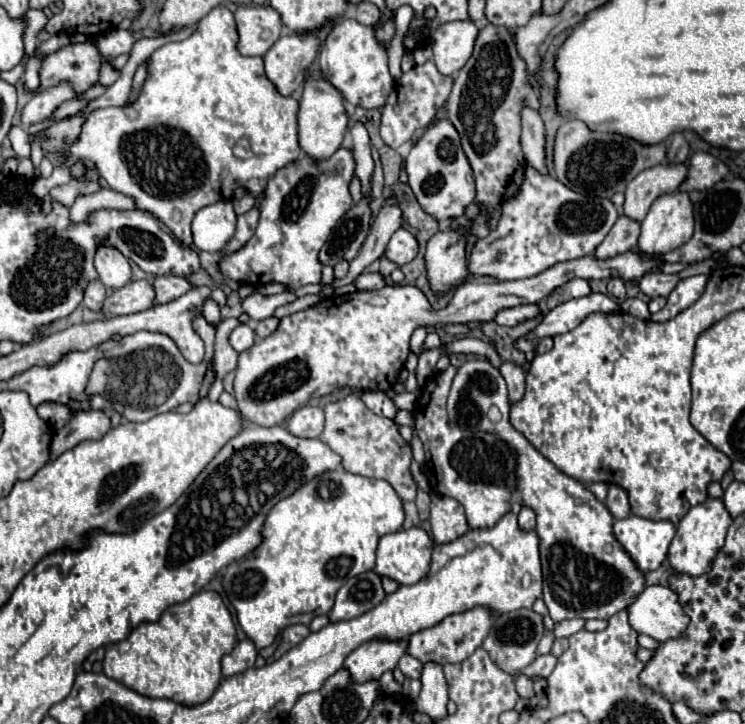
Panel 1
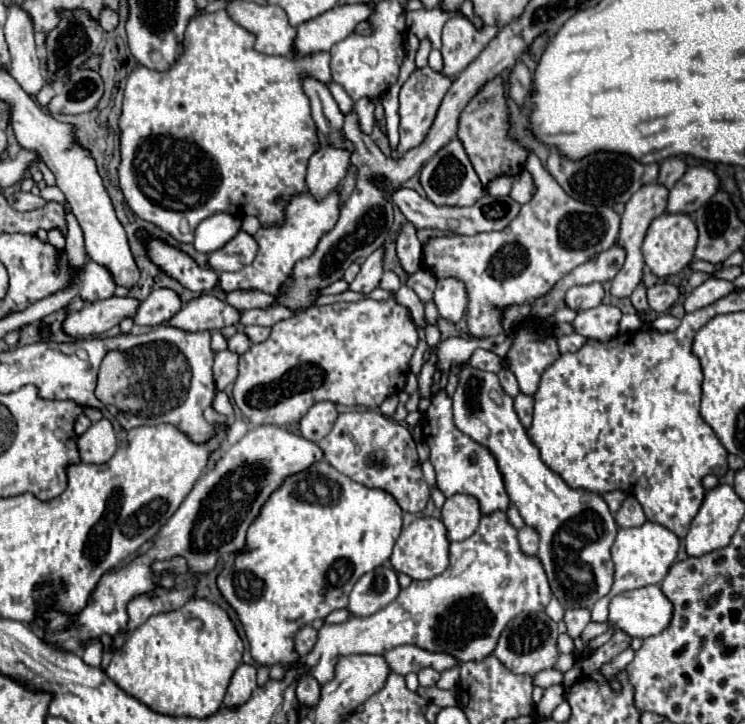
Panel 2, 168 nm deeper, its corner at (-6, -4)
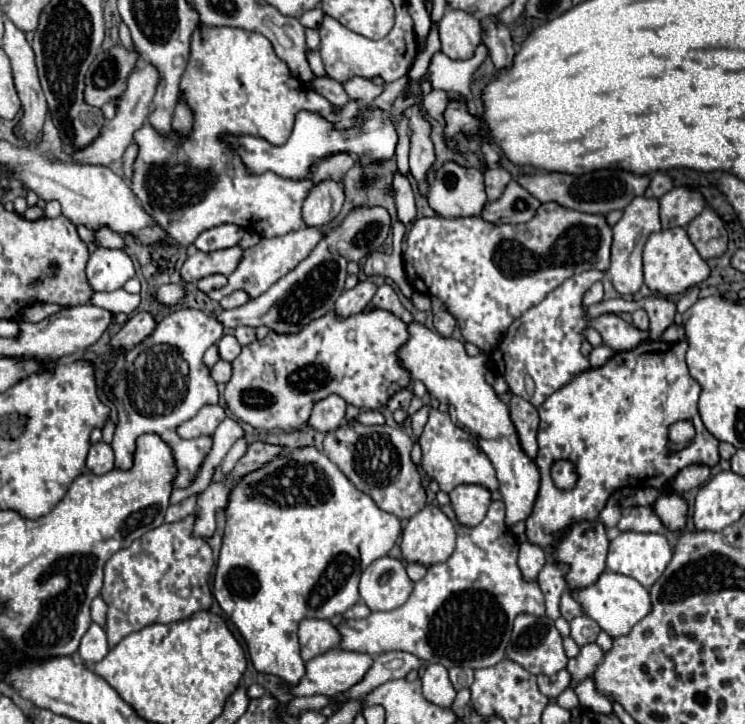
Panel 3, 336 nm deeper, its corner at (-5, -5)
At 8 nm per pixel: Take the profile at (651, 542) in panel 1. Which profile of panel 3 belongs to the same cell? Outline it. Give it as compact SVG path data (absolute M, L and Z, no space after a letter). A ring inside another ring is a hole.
M625 531L619 533L611 545L609 545L609 555L607 555L607 567L613 573L621 573L627 577L637 579L643 587L653 587L653 583L661 577L665 567L671 561L671 547L669 541L663 533L635 533L635 531Z

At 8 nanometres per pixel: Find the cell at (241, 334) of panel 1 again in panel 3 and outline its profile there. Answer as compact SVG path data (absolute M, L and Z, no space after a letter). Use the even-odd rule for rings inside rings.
M223 335L223 337L219 339L217 347L219 347L221 359L225 359L225 361L229 361L229 363L241 353L241 345L239 345L239 341L237 341L233 335Z

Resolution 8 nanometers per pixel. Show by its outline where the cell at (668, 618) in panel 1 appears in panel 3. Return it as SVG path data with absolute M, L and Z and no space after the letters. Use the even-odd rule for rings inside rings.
M605 571L595 585L573 593L573 597L583 605L585 613L591 619L595 619L597 625L611 639L625 637L625 633L629 633L629 629L633 629L633 625L637 625L637 621L647 617L649 609L651 609L649 591L641 583L637 583L635 579L631 579L627 575L617 575L617 573L609 573L609 571Z

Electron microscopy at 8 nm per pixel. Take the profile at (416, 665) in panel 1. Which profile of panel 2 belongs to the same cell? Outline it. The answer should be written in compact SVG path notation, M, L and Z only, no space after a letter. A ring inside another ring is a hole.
M422 668L422 672L418 672L420 678L420 686L436 686L440 672L436 672L434 668Z

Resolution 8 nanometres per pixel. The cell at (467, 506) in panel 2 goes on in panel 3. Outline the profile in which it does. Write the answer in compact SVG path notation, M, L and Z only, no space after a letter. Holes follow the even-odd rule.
M459 485L449 493L455 511L455 523L469 527L479 525L491 503L491 493L479 485Z

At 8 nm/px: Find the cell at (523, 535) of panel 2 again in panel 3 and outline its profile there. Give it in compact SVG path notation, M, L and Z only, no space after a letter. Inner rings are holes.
M525 541L525 543L519 545L519 567L521 567L523 577L527 581L537 579L537 575L543 569L545 563L547 563L547 557L545 557L543 547L533 545L529 541Z

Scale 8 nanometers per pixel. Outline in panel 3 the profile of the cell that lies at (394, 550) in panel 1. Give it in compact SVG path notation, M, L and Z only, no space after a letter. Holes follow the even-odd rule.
M425 505L401 533L401 555L423 567L447 561L455 549L455 525L439 507Z

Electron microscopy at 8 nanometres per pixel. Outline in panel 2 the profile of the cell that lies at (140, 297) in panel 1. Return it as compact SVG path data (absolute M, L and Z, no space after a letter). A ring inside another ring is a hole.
M118 296L96 300L78 312L70 312L62 322L62 330L72 338L102 334L120 324L126 316L132 318L134 312L138 310L138 304L140 302L134 298L118 298Z

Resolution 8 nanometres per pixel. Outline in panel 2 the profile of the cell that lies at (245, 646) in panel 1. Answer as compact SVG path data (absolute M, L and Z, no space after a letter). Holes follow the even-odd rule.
M240 664L230 680L224 706L226 708L240 708L244 702L248 702L252 690L256 688L256 668L248 664Z

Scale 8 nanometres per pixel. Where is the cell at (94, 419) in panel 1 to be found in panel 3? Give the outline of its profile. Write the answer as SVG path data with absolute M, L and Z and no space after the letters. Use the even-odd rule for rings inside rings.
M99 441L95 445L91 445L89 449L89 455L87 455L87 469L97 473L97 475L103 475L107 471L111 471L115 465L113 465L113 451L111 451L111 445Z

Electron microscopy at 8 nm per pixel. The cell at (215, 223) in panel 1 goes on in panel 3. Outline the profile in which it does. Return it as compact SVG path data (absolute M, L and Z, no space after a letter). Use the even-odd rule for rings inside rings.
M217 225L213 229L203 231L197 239L195 239L195 247L203 253L211 253L217 249L227 249L233 247L241 241L243 237L243 229L237 229L237 225Z

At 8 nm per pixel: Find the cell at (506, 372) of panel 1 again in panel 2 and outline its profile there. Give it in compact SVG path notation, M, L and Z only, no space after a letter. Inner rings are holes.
M518 394L514 398L514 410L522 422L524 428L530 428L532 426L532 410L534 410L534 400L532 396L526 396L526 394Z

